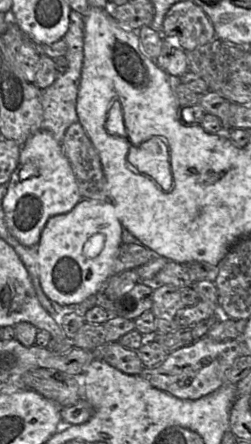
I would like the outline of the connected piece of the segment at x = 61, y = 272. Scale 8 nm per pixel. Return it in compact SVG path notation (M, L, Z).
M81 199L69 212L51 216L37 245L40 285L59 305L79 304L103 288L112 275L123 226L111 201Z

